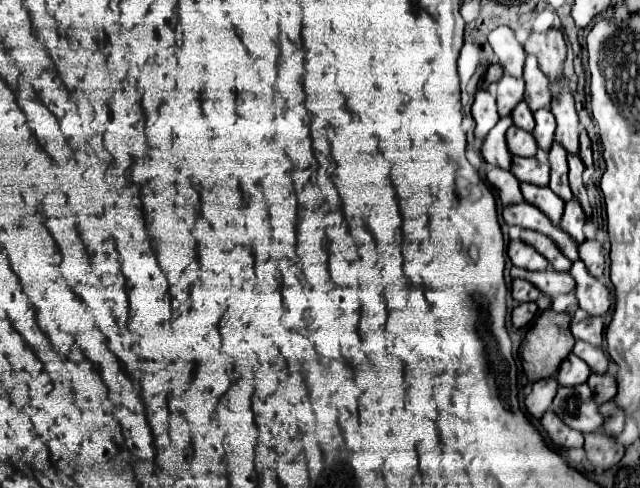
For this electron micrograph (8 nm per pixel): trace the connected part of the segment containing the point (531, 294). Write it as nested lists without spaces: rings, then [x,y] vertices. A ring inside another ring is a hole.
[[[515,279],[513,285],[511,285],[511,297],[513,297],[517,303],[529,303],[529,301],[537,301],[539,291],[537,291],[535,285],[531,285],[529,281]]]

